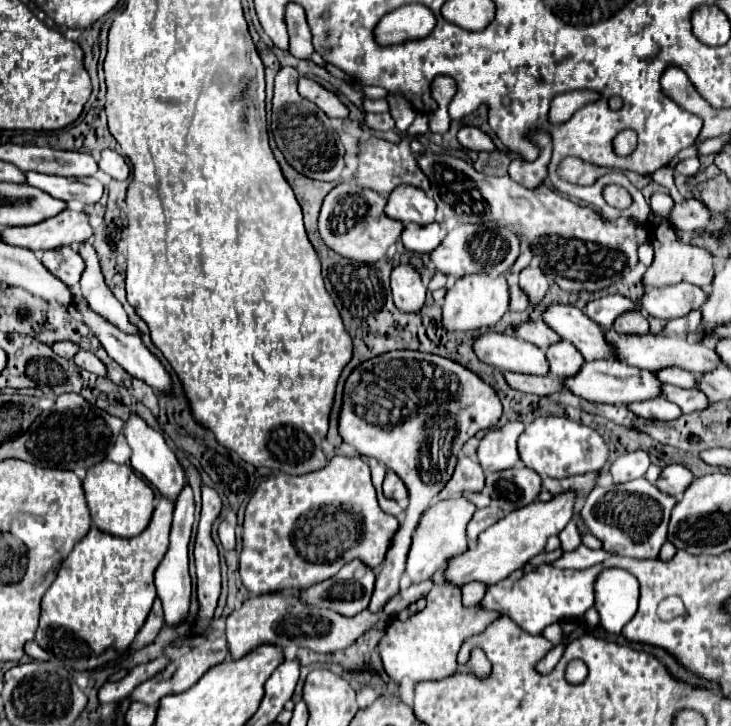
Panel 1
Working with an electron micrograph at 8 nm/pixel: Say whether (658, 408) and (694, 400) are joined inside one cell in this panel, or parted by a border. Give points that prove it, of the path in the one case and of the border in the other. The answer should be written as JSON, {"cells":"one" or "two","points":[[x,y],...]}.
{"cells":"two","points":[[661,395],[666,400],[676,404],[683,413]]}

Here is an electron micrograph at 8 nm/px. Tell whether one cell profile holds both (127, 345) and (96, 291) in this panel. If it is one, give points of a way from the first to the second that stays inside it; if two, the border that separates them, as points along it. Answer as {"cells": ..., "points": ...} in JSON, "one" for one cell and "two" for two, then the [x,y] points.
{"cells":"two","points":[[79,291],[87,302],[87,307],[90,307],[91,311],[103,316],[107,323],[112,323],[115,327],[120,328],[122,332],[139,335]]}

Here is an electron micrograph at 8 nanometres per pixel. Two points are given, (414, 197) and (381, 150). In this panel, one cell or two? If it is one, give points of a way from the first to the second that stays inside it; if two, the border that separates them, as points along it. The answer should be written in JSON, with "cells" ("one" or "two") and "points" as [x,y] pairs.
{"cells":"two","points":[[387,197],[389,197],[394,188],[397,188],[402,184],[412,185],[416,188],[421,188],[425,193],[430,194]]}

